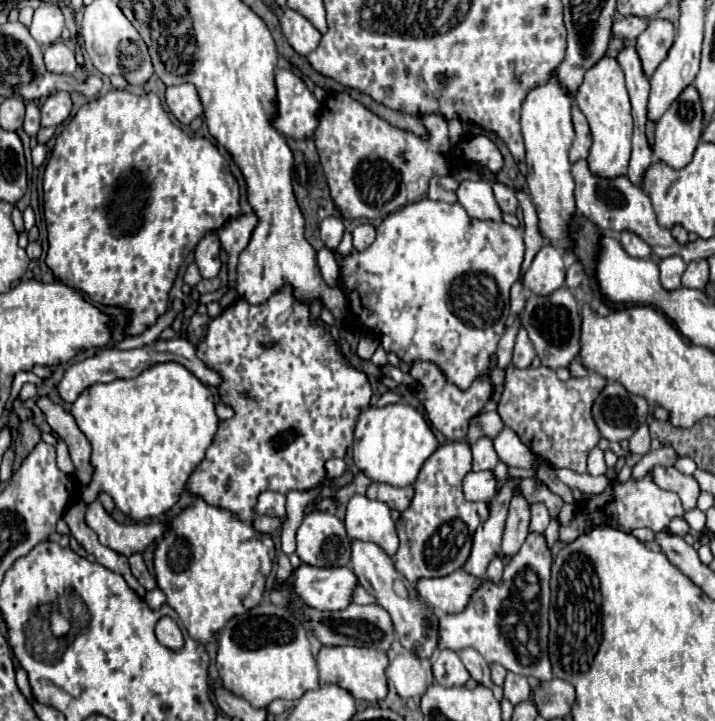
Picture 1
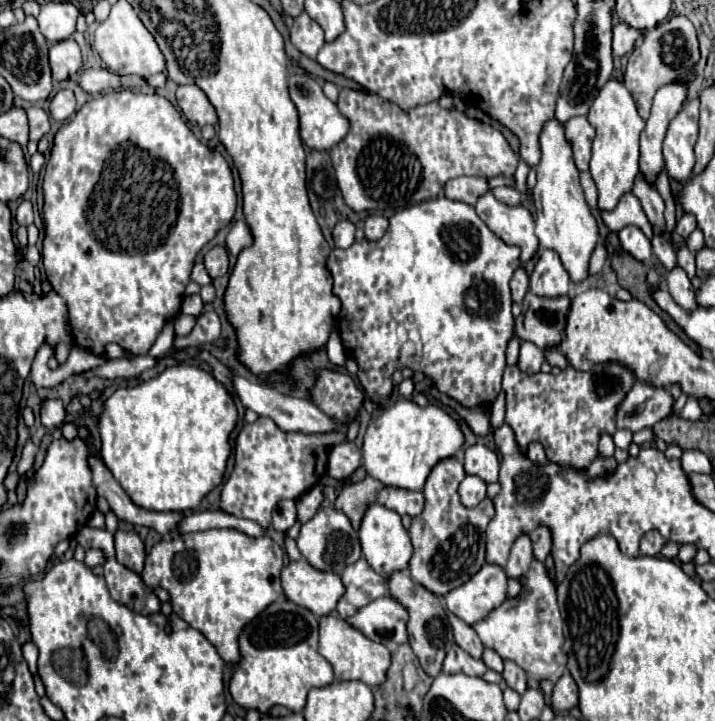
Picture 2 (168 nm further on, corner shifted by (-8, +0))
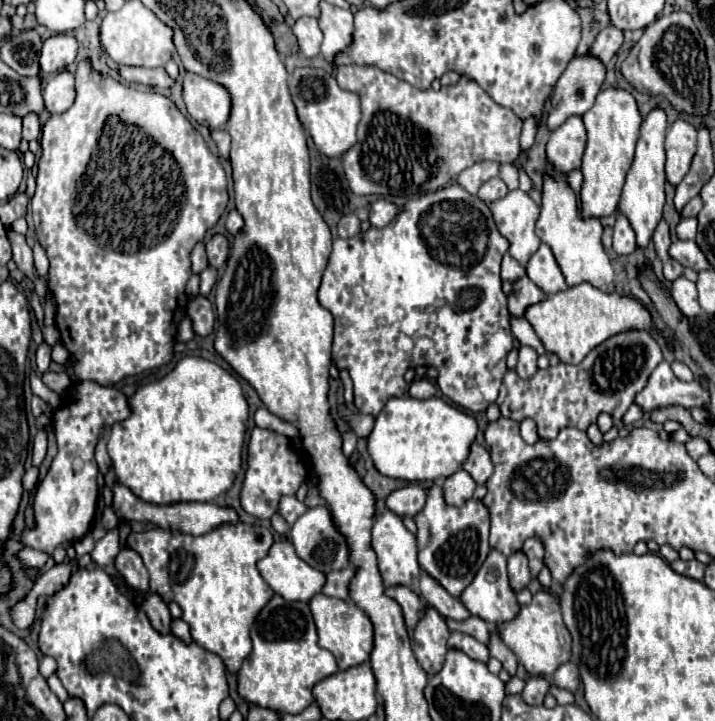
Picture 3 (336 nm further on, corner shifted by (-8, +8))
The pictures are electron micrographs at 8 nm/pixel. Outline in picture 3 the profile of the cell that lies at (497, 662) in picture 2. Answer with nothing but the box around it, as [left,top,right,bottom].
[446,617,490,643]

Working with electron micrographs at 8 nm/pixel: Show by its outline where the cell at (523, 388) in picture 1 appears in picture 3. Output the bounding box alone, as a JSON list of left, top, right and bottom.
[496,329,662,439]

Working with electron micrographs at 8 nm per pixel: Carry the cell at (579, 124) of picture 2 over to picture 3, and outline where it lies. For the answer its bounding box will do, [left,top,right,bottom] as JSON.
[546,117,586,173]

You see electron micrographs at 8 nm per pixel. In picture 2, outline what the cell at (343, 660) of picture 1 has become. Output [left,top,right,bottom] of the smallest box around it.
[320,615,392,687]

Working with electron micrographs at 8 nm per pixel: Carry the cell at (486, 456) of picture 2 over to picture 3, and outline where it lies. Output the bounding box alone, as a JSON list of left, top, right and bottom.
[462,443,494,485]

